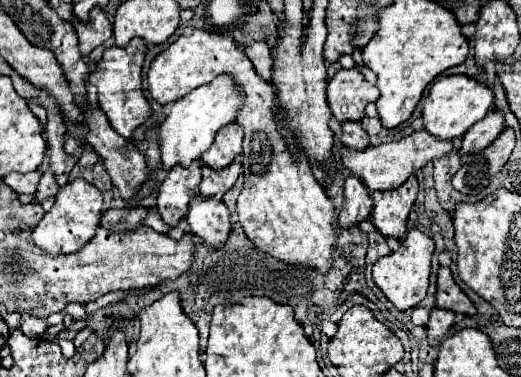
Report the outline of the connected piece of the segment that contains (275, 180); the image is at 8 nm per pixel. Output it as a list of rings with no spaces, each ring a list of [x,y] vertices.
[[[202,29],[180,35],[152,61],[148,69],[148,91],[160,105],[174,103],[224,71],[230,73],[246,91],[246,103],[236,117],[236,123],[244,127],[244,187],[236,201],[236,211],[246,237],[260,251],[288,265],[302,265],[328,273],[338,239],[338,233],[332,227],[334,205],[324,187],[312,175],[308,161],[294,161],[290,157],[288,145],[282,141],[272,115],[274,87],[256,73],[250,59],[238,49],[236,41],[230,35]]]

